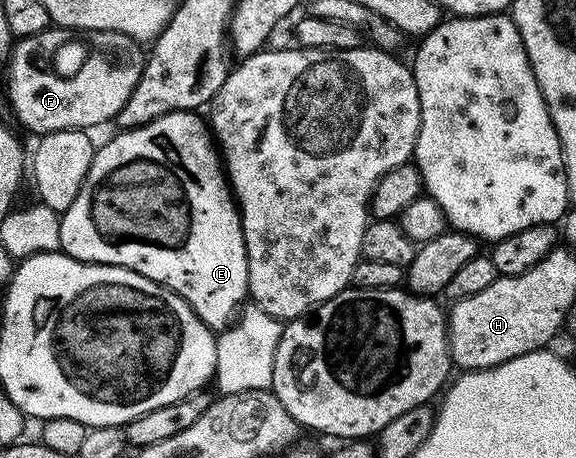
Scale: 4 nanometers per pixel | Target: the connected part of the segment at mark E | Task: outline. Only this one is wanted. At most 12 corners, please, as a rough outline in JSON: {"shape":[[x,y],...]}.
{"shape":[[208,121],[100,143],[60,249],[173,290],[212,330],[247,294]]}

